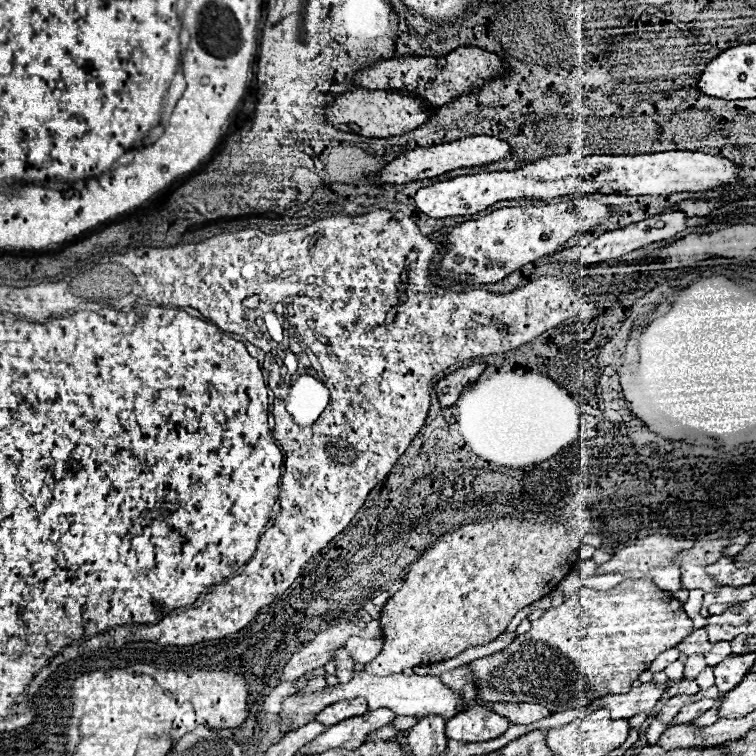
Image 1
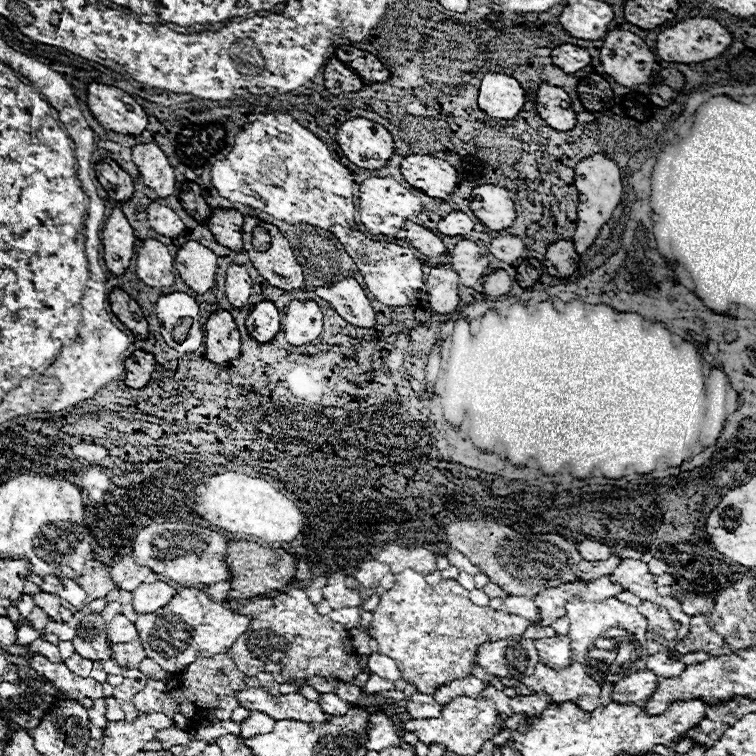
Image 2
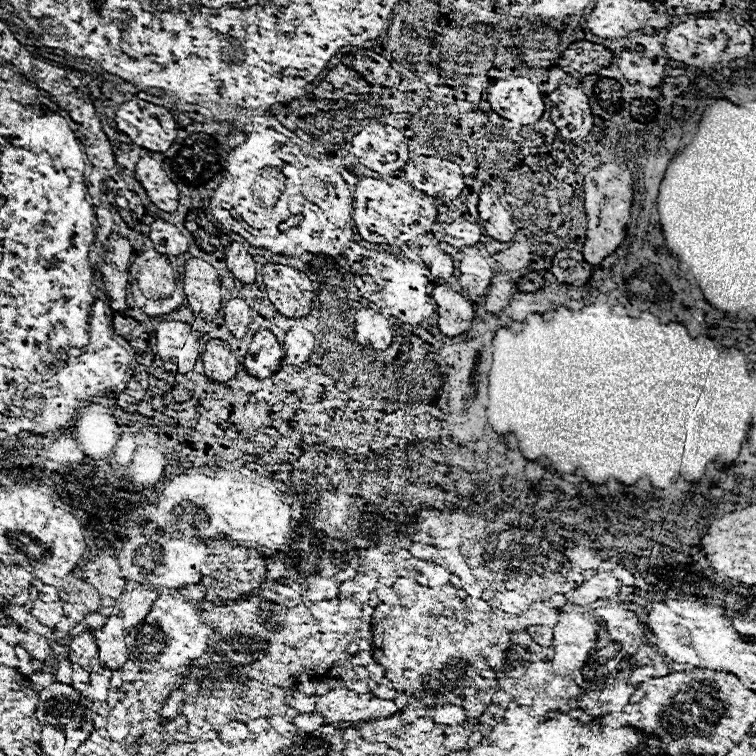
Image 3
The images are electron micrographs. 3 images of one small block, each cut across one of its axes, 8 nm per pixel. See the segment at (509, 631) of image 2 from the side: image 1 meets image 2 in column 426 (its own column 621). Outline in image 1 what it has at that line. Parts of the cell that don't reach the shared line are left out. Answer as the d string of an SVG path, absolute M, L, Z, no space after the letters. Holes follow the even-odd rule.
M650 578L624 580L616 586L616 600L610 600L610 590L580 588L560 608L548 610L540 620L534 620L532 628L526 634L516 636L510 646L470 662L470 668L480 700L534 702L546 706L550 712L564 712L568 708L588 706L592 698L604 694L626 694L632 682L650 668L658 654L678 646L692 630L692 620L672 592L660 590Z

